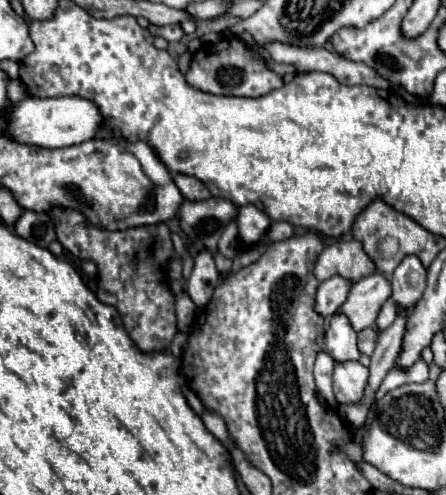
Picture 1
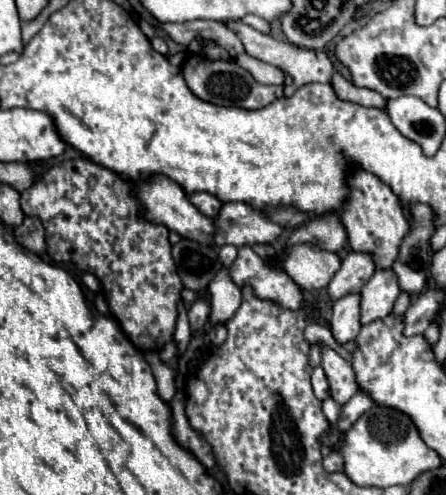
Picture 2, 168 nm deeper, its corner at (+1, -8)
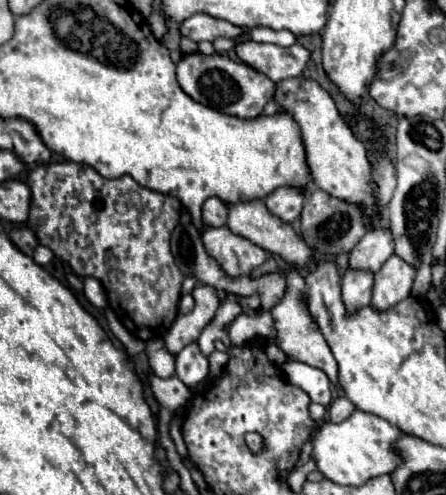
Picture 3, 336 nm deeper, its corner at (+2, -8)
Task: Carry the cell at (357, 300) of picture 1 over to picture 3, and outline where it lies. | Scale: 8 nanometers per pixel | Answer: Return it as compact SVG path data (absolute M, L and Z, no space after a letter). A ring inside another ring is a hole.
M391 256L375 274L371 308L377 312L385 312L397 302L405 300L411 292L413 278L413 268L409 268L409 264L405 264L399 256Z

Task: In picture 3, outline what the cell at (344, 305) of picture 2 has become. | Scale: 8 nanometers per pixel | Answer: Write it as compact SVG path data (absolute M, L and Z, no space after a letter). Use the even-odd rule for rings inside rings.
M359 270L345 272L341 282L341 298L349 316L371 302L371 288L373 288L373 274Z

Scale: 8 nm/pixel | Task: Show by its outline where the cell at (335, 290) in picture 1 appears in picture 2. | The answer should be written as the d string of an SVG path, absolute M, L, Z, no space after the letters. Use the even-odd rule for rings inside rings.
M348 250L348 254L342 260L340 270L334 274L328 286L330 298L338 300L348 292L360 292L374 272L376 272L376 266L374 266L372 254Z

